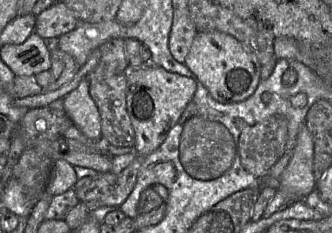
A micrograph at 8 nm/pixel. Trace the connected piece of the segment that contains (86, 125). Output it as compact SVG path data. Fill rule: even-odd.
M83 78L76 89L63 99L64 111L72 123L90 140L98 140L101 134L101 118L90 95L89 80Z

